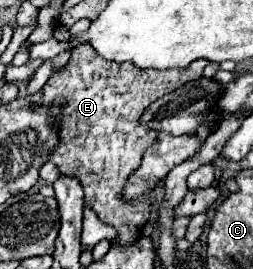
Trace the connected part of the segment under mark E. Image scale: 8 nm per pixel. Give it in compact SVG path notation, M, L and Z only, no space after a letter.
M78 45L70 55L68 65L46 81L42 89L42 105L60 107L62 117L58 123L60 143L50 151L48 161L54 163L62 175L74 173L74 177L82 181L84 209L92 209L102 223L112 225L118 231L116 239L110 241L112 245L134 245L154 209L150 199L122 199L122 189L130 173L140 167L142 153L158 139L154 131L140 125L140 115L162 95L178 89L186 81L198 79L206 65L208 61L194 61L186 69L166 71L132 67L126 75L122 65L106 61L94 53L90 45Z

